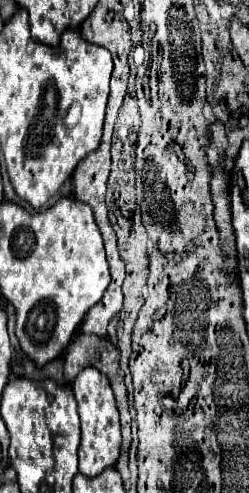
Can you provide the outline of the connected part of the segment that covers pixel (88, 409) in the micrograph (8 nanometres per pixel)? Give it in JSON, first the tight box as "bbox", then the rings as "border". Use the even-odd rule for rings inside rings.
{"bbox":[73,369,121,477],"border":[[[83,369],[73,381],[73,393],[79,407],[81,419],[81,445],[79,445],[79,473],[85,477],[95,477],[107,467],[113,467],[119,459],[121,449],[121,429],[119,429],[119,411],[115,407],[115,397],[109,385],[109,379],[93,369]]]}

